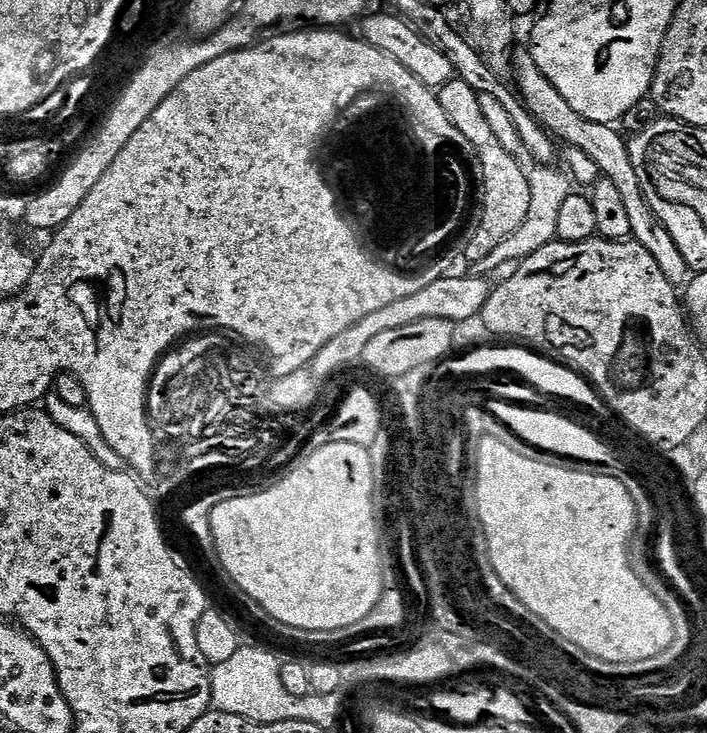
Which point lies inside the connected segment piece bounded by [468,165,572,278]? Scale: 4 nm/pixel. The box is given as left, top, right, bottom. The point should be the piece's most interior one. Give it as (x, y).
(549, 188)

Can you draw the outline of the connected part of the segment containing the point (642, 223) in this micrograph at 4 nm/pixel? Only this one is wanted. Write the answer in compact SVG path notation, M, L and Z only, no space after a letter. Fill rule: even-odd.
M524 50L513 58L512 64L516 67L516 84L518 95L523 101L529 112L539 121L542 127L569 148L583 150L594 161L598 162L598 170L601 177L610 182L621 192L622 198L626 198L626 211L630 218L630 230L632 231L631 239L637 244L642 245L646 250L650 250L650 258L658 262L658 270L666 274L666 278L674 286L687 285L690 279L690 269L686 258L682 258L682 250L674 246L674 238L670 238L670 230L662 226L660 219L654 214L650 202L642 194L642 182L638 182L638 170L634 170L634 162L630 158L628 149L628 140L625 133L619 127L603 124L602 122L590 122L590 118L582 118L562 94L538 70L534 62L531 51ZM563 141L563 142L562 142Z

